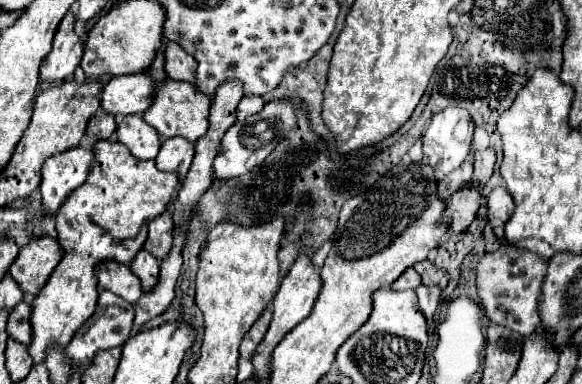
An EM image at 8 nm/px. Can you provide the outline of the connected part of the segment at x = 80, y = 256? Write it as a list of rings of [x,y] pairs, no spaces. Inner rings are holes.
[[[98,140],[94,144],[94,166],[86,178],[86,182],[76,188],[66,202],[58,208],[56,212],[56,230],[58,230],[58,242],[64,248],[64,258],[60,264],[54,268],[52,276],[48,282],[40,288],[32,302],[32,342],[28,346],[28,354],[32,356],[34,364],[44,362],[48,350],[52,346],[68,346],[68,342],[74,338],[76,330],[94,314],[96,302],[98,302],[98,280],[94,276],[96,264],[100,264],[104,258],[114,258],[122,264],[130,264],[132,258],[142,250],[148,234],[148,222],[158,218],[168,210],[168,204],[172,202],[180,178],[178,174],[172,172],[162,172],[156,168],[154,160],[140,160],[136,158],[130,150],[126,150],[124,144],[120,142],[110,142],[110,140]],[[92,222],[104,230],[104,234],[92,234]]]

